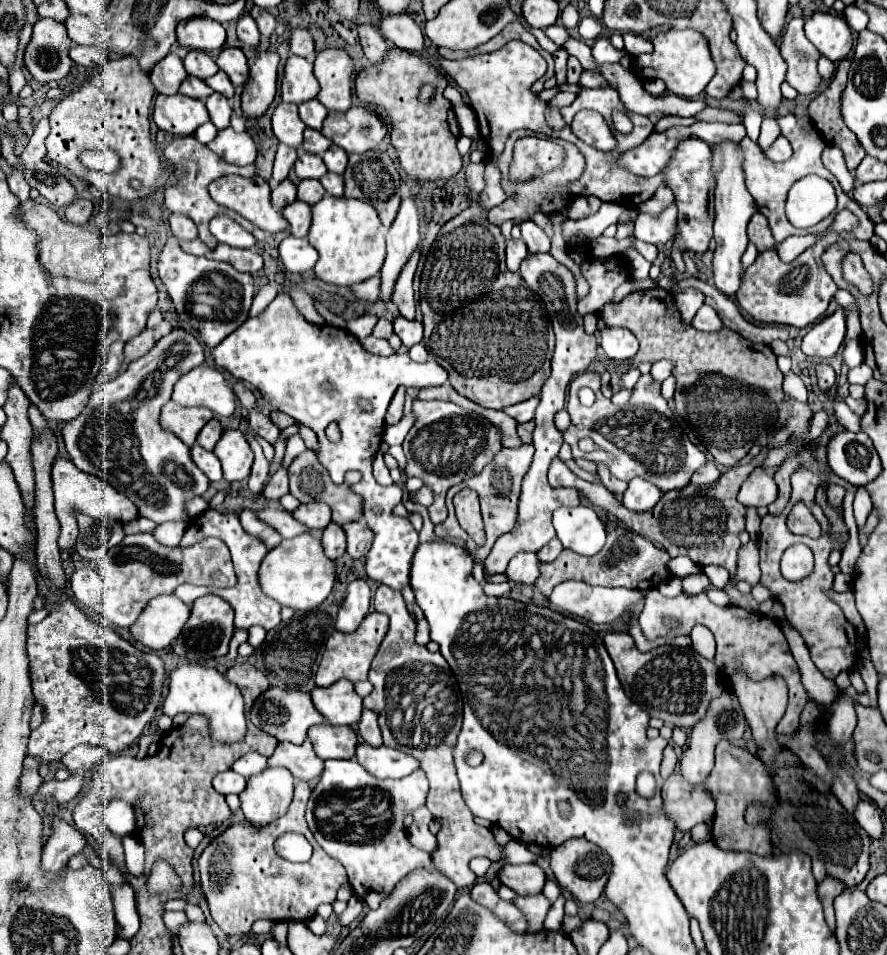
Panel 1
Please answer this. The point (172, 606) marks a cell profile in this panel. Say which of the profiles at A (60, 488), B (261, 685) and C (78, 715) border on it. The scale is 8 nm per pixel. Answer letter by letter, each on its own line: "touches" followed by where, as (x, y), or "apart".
A: apart
B: apart
C: touches (146, 650)

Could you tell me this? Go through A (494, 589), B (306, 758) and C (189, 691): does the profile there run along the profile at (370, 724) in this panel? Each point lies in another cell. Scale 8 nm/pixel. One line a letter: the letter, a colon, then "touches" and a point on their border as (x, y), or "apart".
A: apart
B: apart
C: apart

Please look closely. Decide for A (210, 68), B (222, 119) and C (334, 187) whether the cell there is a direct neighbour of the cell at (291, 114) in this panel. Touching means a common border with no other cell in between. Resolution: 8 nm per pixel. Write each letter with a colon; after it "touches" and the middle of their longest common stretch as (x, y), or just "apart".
A: apart
B: apart
C: apart

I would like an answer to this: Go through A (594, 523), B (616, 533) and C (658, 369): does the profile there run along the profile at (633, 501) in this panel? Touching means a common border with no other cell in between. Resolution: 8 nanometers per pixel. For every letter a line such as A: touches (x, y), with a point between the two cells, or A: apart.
A: apart
B: apart
C: apart

